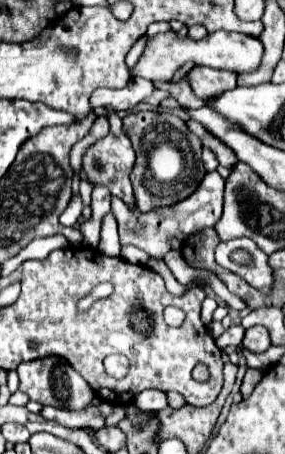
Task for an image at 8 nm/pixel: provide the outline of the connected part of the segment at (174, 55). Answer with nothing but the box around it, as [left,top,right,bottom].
[131,31,263,81]

